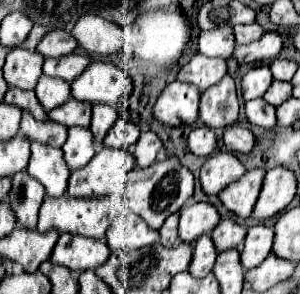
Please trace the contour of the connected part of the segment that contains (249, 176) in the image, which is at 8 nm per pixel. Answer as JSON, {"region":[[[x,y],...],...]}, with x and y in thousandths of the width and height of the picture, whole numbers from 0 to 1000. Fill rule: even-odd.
{"region":[[[833,575],[820,595],[807,595],[793,616],[767,622],[727,670],[740,684],[740,697],[780,724],[800,745],[827,745],[860,656],[873,643],[873,609],[880,609],[880,582],[873,575]]]}

